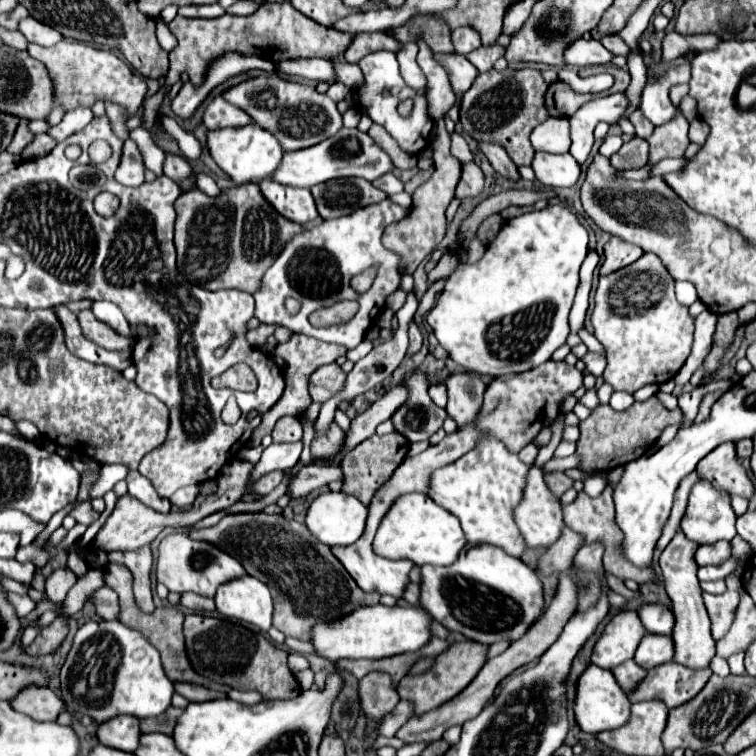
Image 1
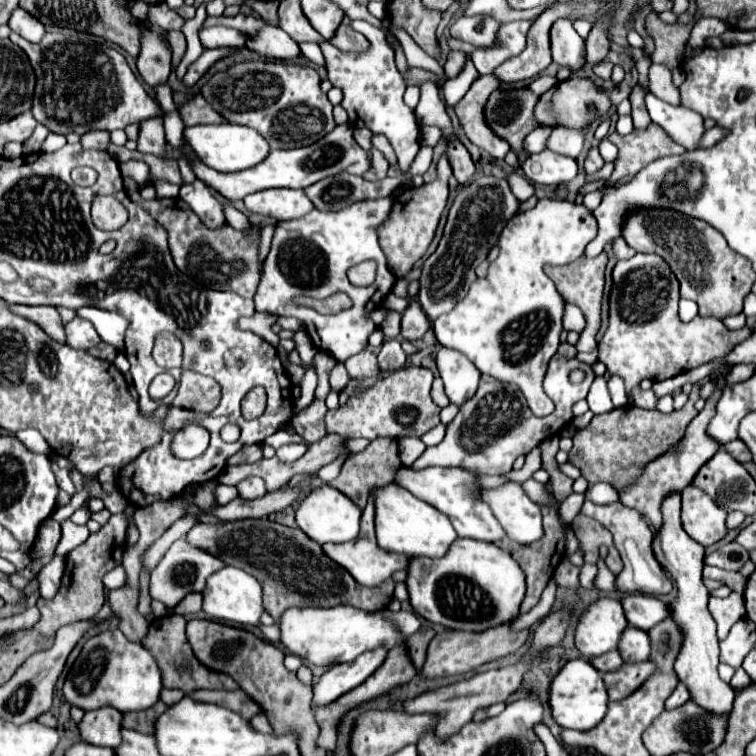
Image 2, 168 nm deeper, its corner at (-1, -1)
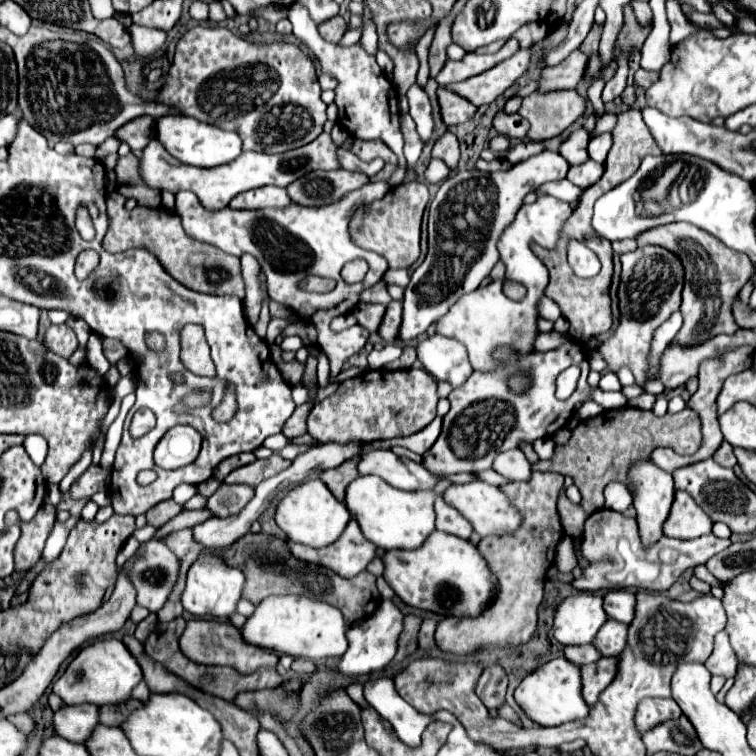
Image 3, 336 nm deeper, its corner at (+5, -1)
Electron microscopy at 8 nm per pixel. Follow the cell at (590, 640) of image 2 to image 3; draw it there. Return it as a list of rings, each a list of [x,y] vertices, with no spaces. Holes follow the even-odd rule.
[[[575,594],[565,598],[555,612],[555,638],[563,646],[593,644],[597,632],[607,622],[603,598],[595,594]]]

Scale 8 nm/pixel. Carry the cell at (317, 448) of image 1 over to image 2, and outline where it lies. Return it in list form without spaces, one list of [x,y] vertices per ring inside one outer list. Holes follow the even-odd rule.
[[[313,398],[313,402],[303,408],[301,412],[297,412],[293,418],[291,418],[291,426],[293,430],[297,430],[297,434],[301,436],[303,432],[303,438],[313,444],[317,440],[321,440],[327,432],[325,432],[325,412],[327,412],[327,406],[325,406],[325,400],[317,400]]]

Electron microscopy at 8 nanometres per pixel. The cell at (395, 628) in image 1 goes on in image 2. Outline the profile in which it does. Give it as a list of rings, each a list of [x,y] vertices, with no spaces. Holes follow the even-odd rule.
[[[353,606],[335,608],[289,608],[277,620],[281,632],[281,644],[299,658],[315,666],[331,666],[341,662],[351,662],[357,654],[385,644],[393,648],[405,638],[395,630],[395,626],[383,620],[383,612],[365,612]]]

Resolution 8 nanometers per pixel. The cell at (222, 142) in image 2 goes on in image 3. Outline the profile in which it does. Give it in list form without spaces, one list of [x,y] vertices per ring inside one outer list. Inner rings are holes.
[[[191,116],[159,118],[157,120],[157,140],[163,142],[163,146],[167,146],[167,152],[173,154],[183,164],[193,164],[193,166],[201,166],[201,168],[215,168],[221,164],[229,164],[243,154],[243,142],[241,142],[239,134],[221,130],[211,124],[197,122]]]

